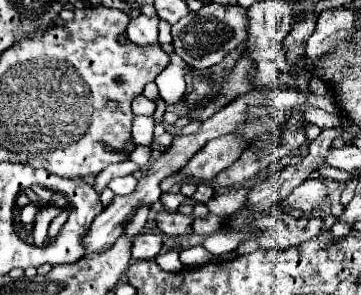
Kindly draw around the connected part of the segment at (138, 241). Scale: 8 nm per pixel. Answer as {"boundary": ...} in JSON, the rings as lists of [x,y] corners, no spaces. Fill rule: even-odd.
{"boundary":[[[153,232],[139,234],[133,240],[133,258],[135,260],[155,258],[155,256],[159,256],[161,248],[163,248],[163,242],[161,242],[161,236],[159,234],[153,234]]]}

